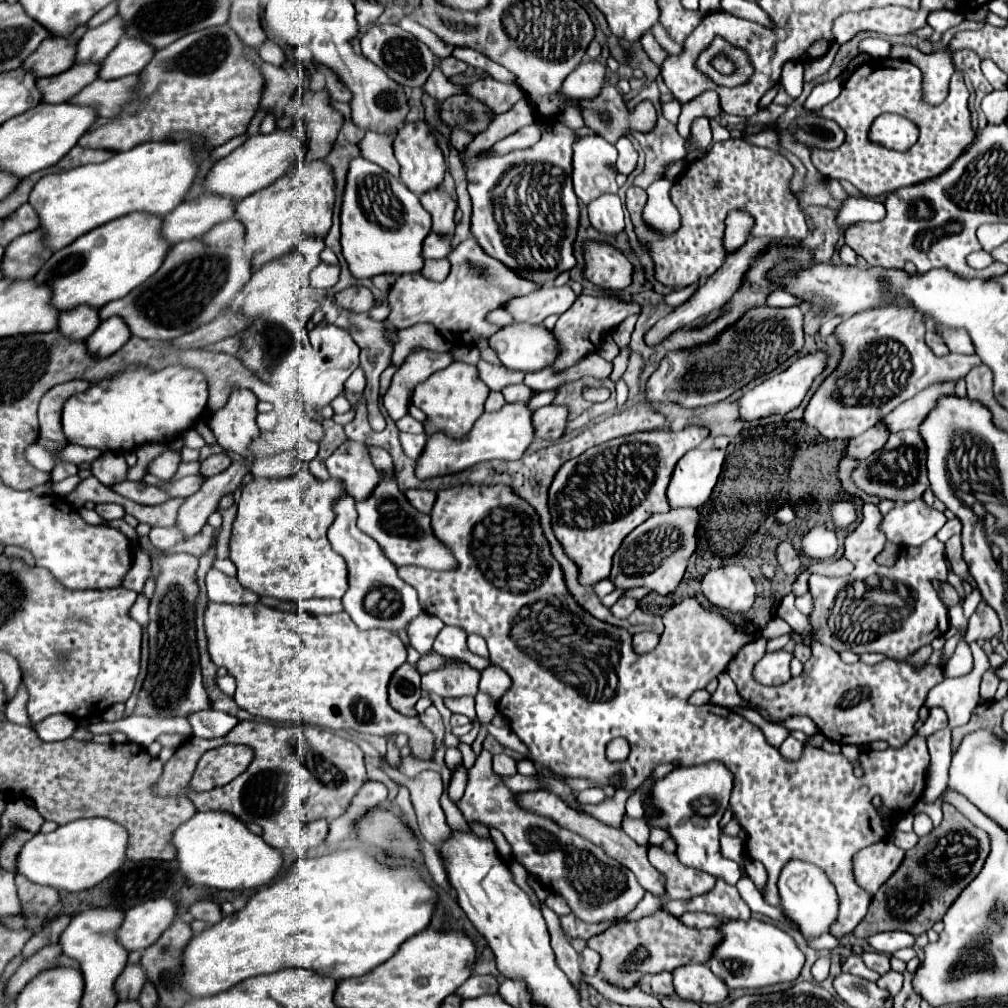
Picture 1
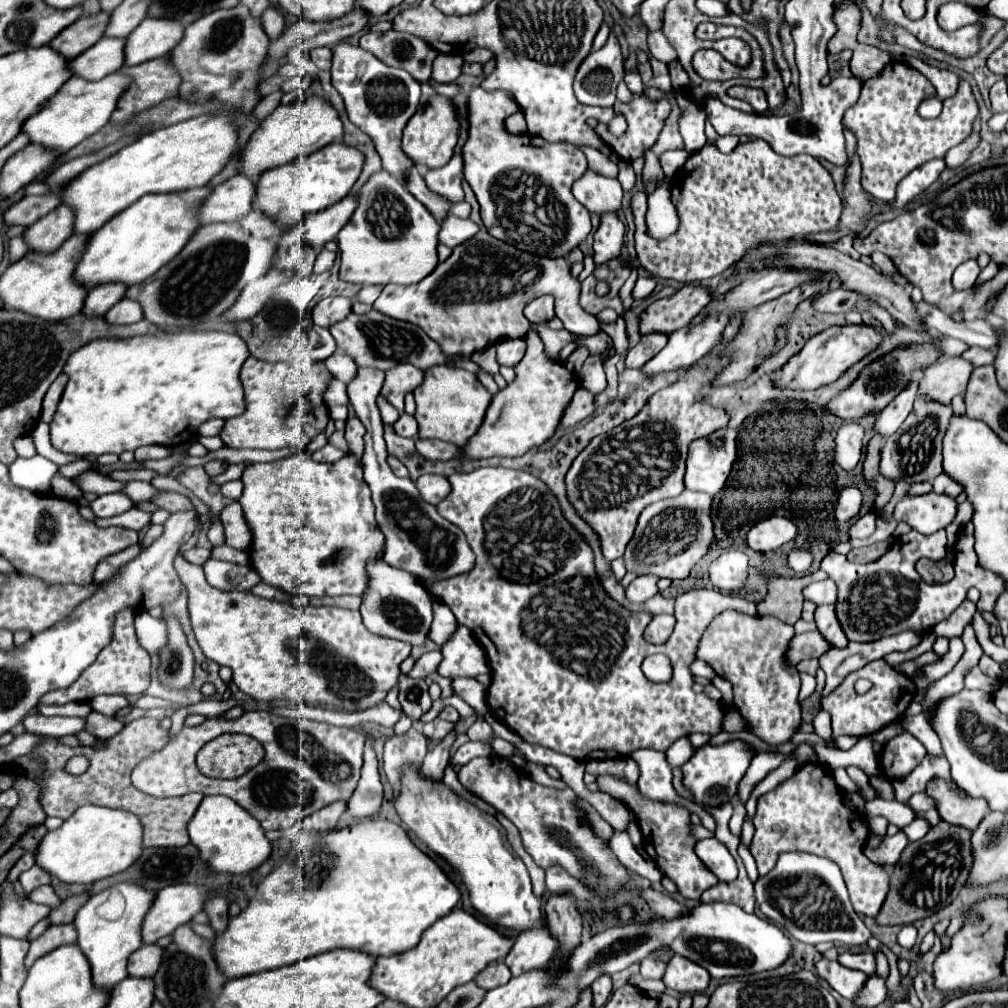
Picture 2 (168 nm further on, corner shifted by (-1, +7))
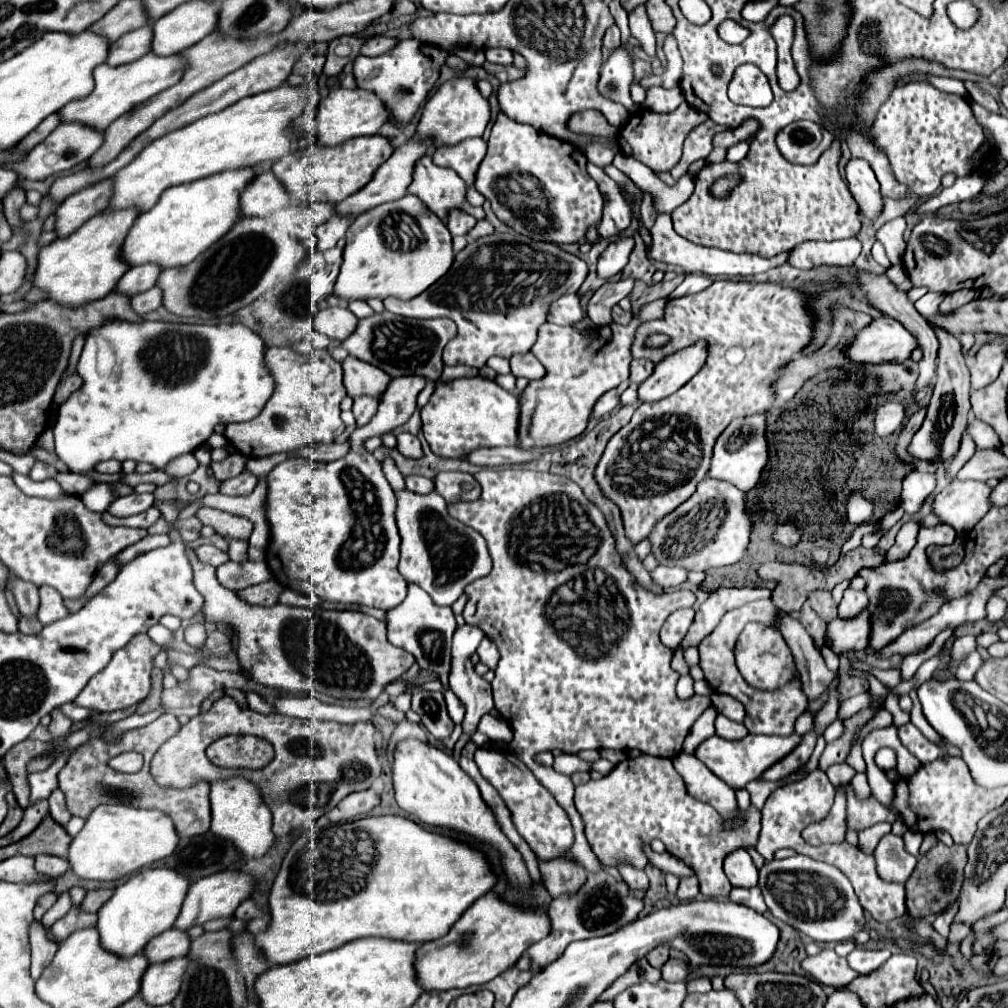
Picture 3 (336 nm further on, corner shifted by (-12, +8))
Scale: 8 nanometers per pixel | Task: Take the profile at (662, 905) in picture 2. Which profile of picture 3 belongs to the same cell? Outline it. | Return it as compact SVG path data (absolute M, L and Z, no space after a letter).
M627 862L617 864L617 870L619 870L621 878L629 884L629 888L633 888L633 890L647 890L649 888L649 880L645 878L643 870L637 870Z

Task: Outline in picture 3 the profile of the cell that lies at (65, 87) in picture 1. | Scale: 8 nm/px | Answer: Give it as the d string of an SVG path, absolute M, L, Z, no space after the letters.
M151 26L127 32L125 36L121 36L119 40L115 40L111 44L107 64L119 66L119 64L135 62L137 58L145 56L151 50L151 42L153 42L153 28Z

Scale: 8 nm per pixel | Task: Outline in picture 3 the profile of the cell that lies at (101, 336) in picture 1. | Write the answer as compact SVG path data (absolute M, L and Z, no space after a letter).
M153 286L151 290L145 290L145 292L137 294L137 296L133 296L133 310L137 314L145 314L145 312L157 310L161 302L163 302L161 288L159 286Z

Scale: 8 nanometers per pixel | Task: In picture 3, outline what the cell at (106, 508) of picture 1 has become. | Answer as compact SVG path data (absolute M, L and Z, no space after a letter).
M129 494L129 496L121 496L117 498L111 506L109 512L113 516L133 516L139 512L145 512L147 508L153 506L153 494Z

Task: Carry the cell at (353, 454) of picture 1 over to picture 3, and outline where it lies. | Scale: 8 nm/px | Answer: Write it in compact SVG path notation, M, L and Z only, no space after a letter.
M355 396L353 398L353 414L357 418L357 426L365 426L373 412L377 412L377 400L373 396Z

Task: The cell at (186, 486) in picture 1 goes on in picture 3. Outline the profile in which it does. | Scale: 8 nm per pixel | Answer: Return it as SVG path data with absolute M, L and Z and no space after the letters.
M273 454L273 456L265 456L265 458L249 458L247 462L247 470L253 472L255 476L261 474L269 474L279 462L287 460L291 454Z

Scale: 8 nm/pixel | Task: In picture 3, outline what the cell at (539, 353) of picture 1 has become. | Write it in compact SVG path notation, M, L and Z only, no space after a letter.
M531 352L521 354L521 356L513 356L511 358L511 372L515 376L523 376L527 380L541 380L545 376L543 364Z

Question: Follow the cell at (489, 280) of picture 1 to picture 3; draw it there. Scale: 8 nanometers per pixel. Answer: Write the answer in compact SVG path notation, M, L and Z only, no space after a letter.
M495 232L485 238L469 242L457 256L449 272L427 288L421 296L413 300L385 300L385 310L407 316L407 318L451 318L457 324L457 336L449 340L443 350L443 364L455 366L465 364L473 368L483 368L491 356L511 358L513 354L527 354L537 340L537 330L547 322L547 306L557 300L561 294L577 292L587 276L587 264L561 250L559 246L543 240L533 240L515 234L515 232Z

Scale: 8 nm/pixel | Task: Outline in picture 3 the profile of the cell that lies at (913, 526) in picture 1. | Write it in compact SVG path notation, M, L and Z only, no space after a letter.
M953 480L941 494L935 496L933 510L965 536L989 510L991 510L991 488L977 480Z

